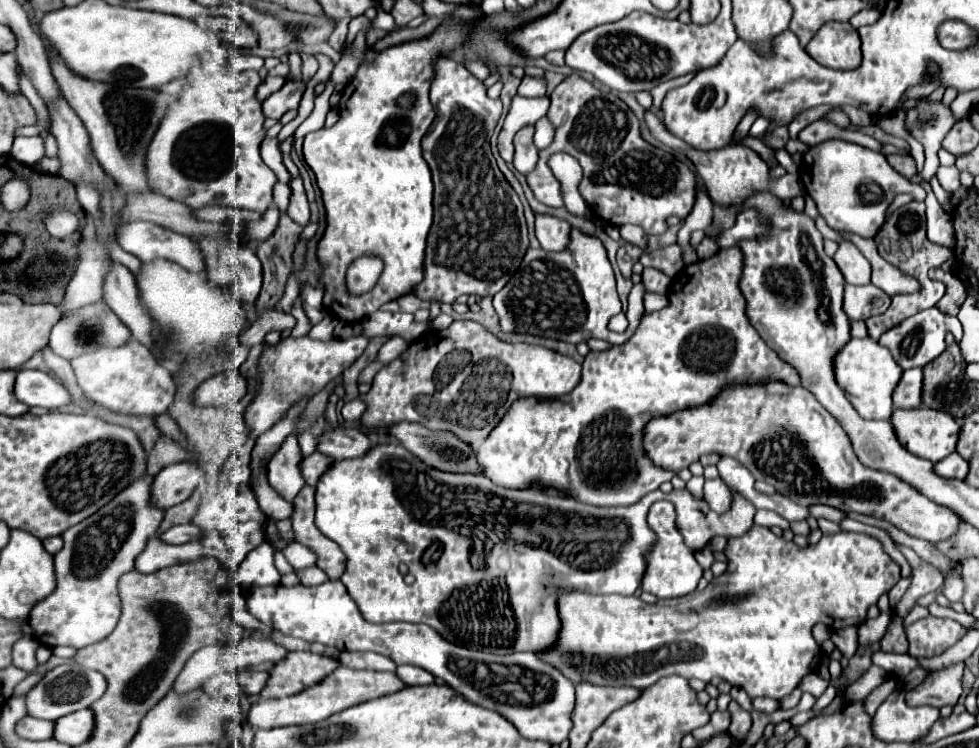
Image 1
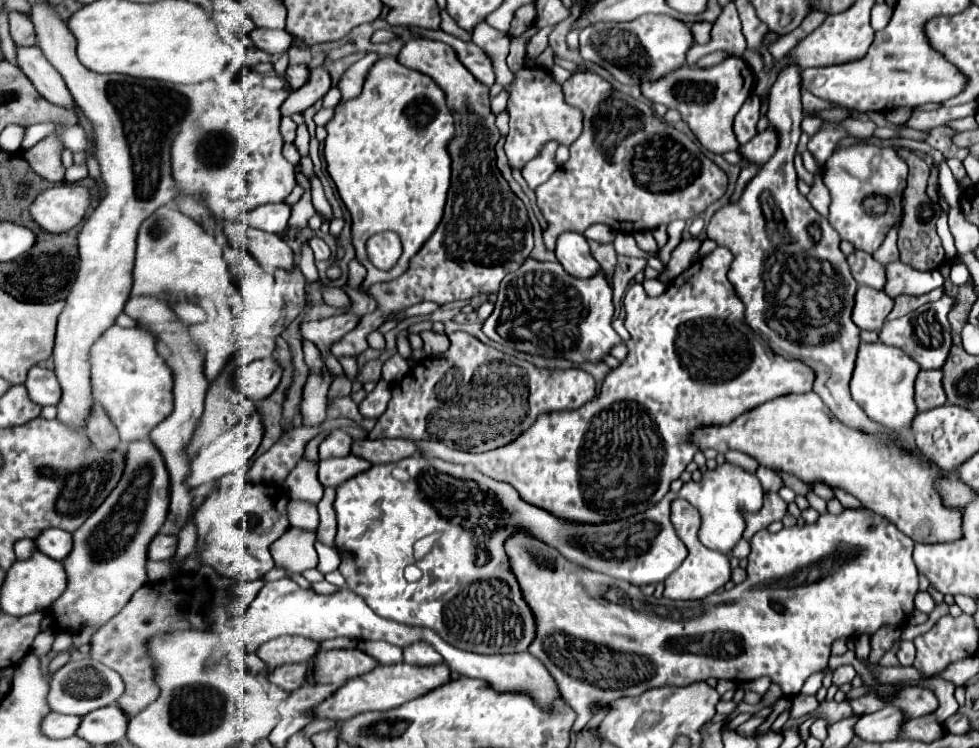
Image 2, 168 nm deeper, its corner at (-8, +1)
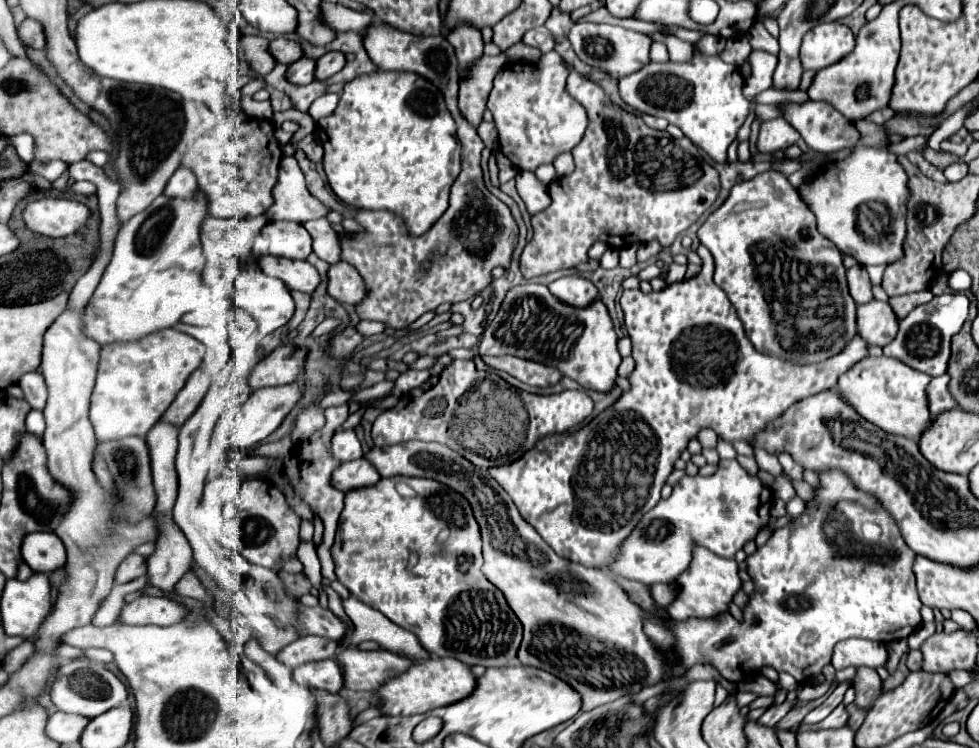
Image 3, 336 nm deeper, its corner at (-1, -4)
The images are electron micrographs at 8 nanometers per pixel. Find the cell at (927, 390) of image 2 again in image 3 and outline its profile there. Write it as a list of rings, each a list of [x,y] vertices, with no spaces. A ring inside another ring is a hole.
[[[948,374],[932,378],[932,382],[930,382],[930,390],[928,390],[928,394],[930,394],[930,414],[934,414],[934,418],[938,414],[958,406],[958,402],[948,392],[948,382],[950,382]]]

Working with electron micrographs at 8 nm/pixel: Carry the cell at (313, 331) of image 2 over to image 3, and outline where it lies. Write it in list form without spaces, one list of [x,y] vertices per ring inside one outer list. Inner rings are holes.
[[[362,320],[358,326],[356,326],[362,334],[366,334],[366,336],[372,336],[372,334],[382,334],[382,332],[386,332],[386,324],[382,324],[382,322],[368,322],[368,320]]]

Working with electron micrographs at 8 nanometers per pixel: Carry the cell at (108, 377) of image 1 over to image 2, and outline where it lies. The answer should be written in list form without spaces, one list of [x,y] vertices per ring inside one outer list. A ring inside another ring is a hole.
[[[109,327],[93,343],[89,365],[93,399],[105,407],[123,443],[149,437],[151,429],[173,413],[173,375],[155,351],[155,341],[149,331],[141,327]]]

